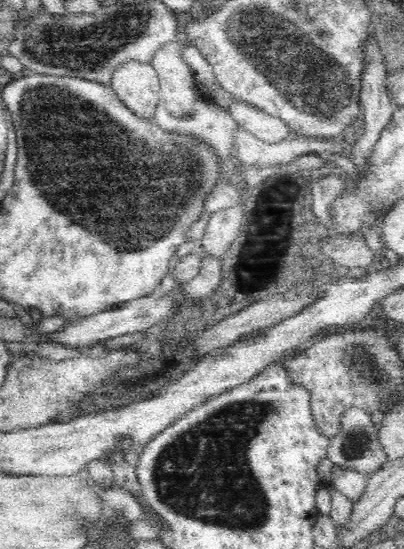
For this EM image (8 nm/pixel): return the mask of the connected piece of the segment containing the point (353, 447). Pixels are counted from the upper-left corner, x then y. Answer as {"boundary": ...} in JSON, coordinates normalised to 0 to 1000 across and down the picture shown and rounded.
{"boundary":[[[871,741],[851,752],[844,785],[819,798],[809,832],[842,852],[879,856],[911,867],[936,860],[950,849],[958,831],[938,803],[938,785],[931,785],[906,749]]]}

